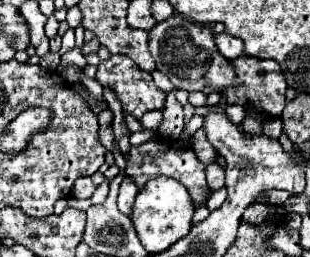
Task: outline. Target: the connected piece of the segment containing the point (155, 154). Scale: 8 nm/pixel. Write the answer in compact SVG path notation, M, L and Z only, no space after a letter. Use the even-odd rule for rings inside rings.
M155 138L155 140L149 140L141 146L135 146L131 148L127 154L125 154L125 160L127 160L127 166L125 166L125 176L131 176L139 188L145 186L147 180L155 178L155 176L171 176L175 180L179 180L191 194L195 206L203 206L207 196L209 196L209 188L207 188L207 182L205 182L205 164L195 156L195 152L191 150L191 146L187 144L181 144L179 140L171 140L171 138Z

